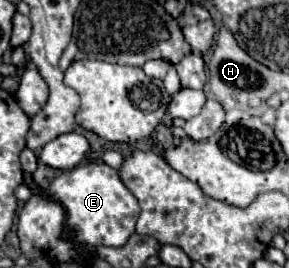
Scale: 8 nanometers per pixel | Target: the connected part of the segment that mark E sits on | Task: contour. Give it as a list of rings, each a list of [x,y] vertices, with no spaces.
[[[86,162],[74,170],[58,174],[50,182],[48,194],[52,200],[64,206],[66,228],[70,230],[76,244],[120,248],[134,234],[134,226],[140,214],[138,200],[120,180],[120,172],[104,162]]]

